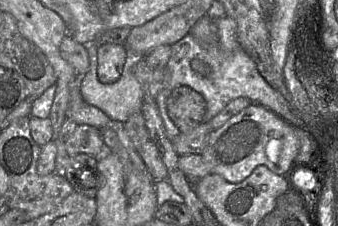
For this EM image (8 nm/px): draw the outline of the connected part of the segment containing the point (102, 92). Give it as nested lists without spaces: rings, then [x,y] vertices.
[[[98,42],[95,44],[87,44],[87,50],[90,60],[89,70],[85,76],[81,79],[80,87],[81,94],[85,102],[88,104],[97,107],[103,111],[110,120],[120,121],[124,123],[127,119],[137,112],[142,111],[143,106],[143,90],[135,78],[132,70],[134,66],[142,59],[144,59],[143,54],[128,49],[126,50],[126,62],[124,69],[120,78],[111,84],[103,84],[99,81],[97,68],[98,68]]]

